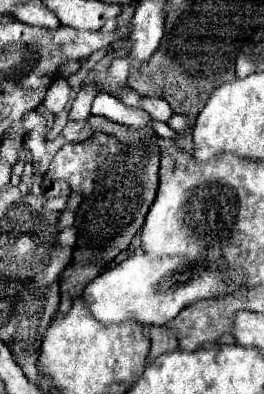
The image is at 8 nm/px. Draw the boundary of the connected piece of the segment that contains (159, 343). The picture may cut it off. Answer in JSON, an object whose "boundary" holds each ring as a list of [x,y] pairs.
{"boundary":[[[149,326],[145,328],[149,338],[151,338],[151,352],[149,352],[149,360],[165,354],[165,352],[173,352],[177,350],[177,340],[173,336],[171,330],[163,328],[163,326]]]}

